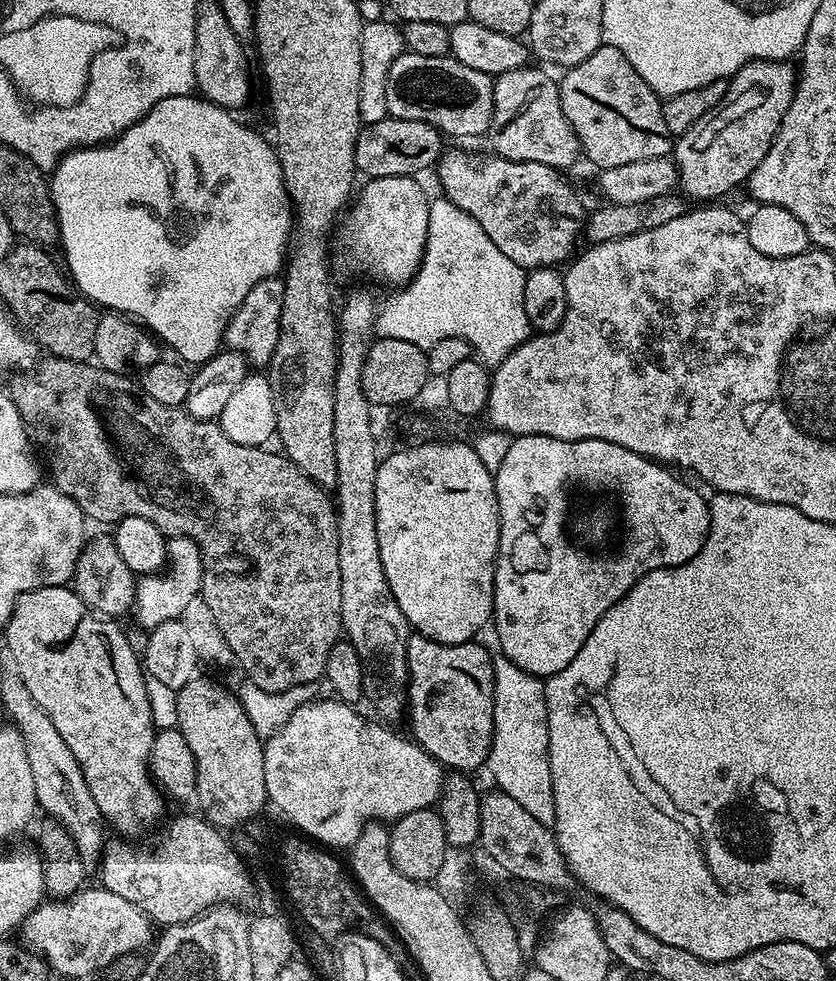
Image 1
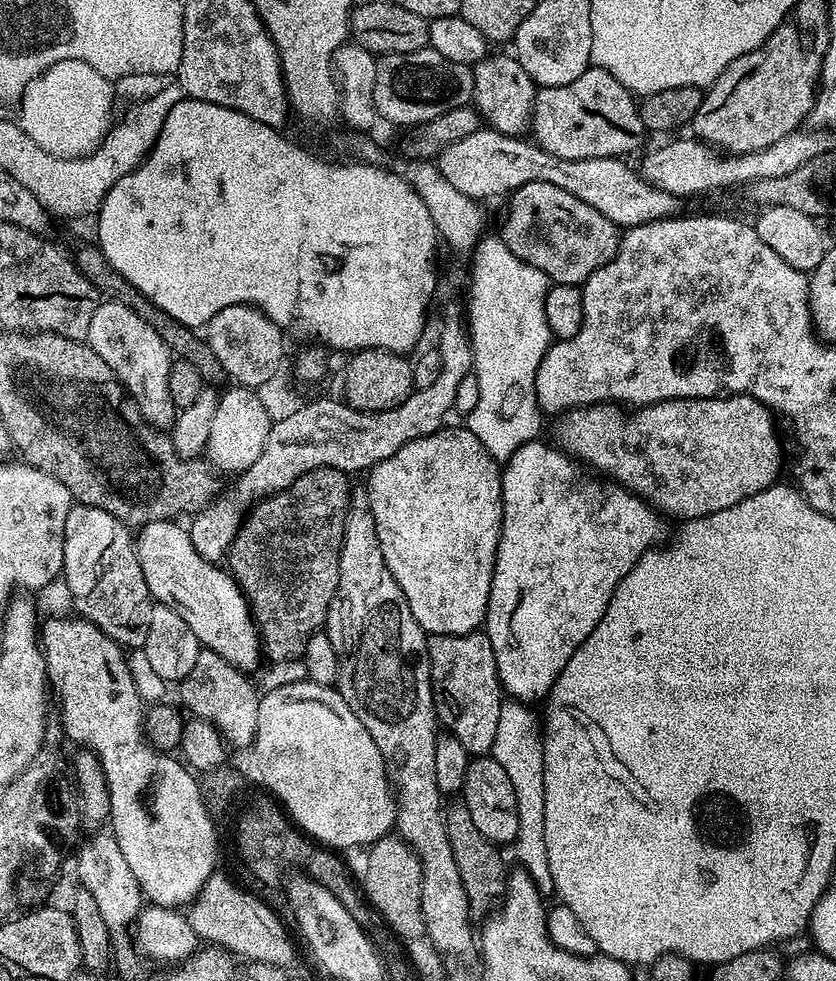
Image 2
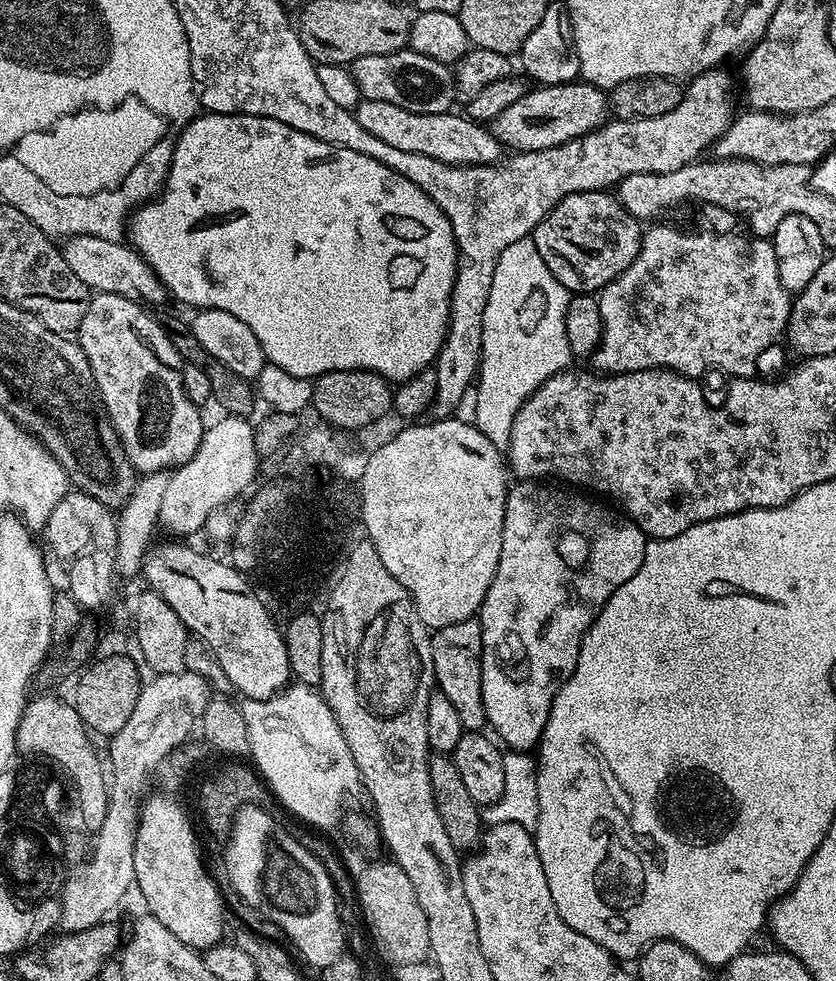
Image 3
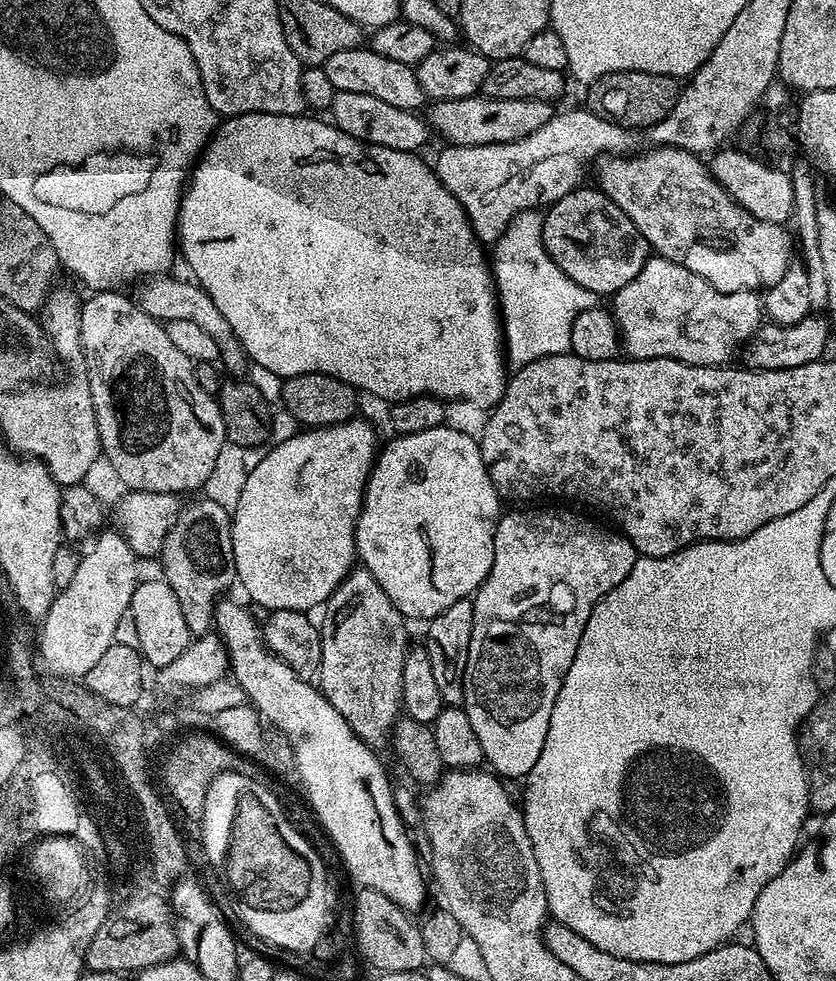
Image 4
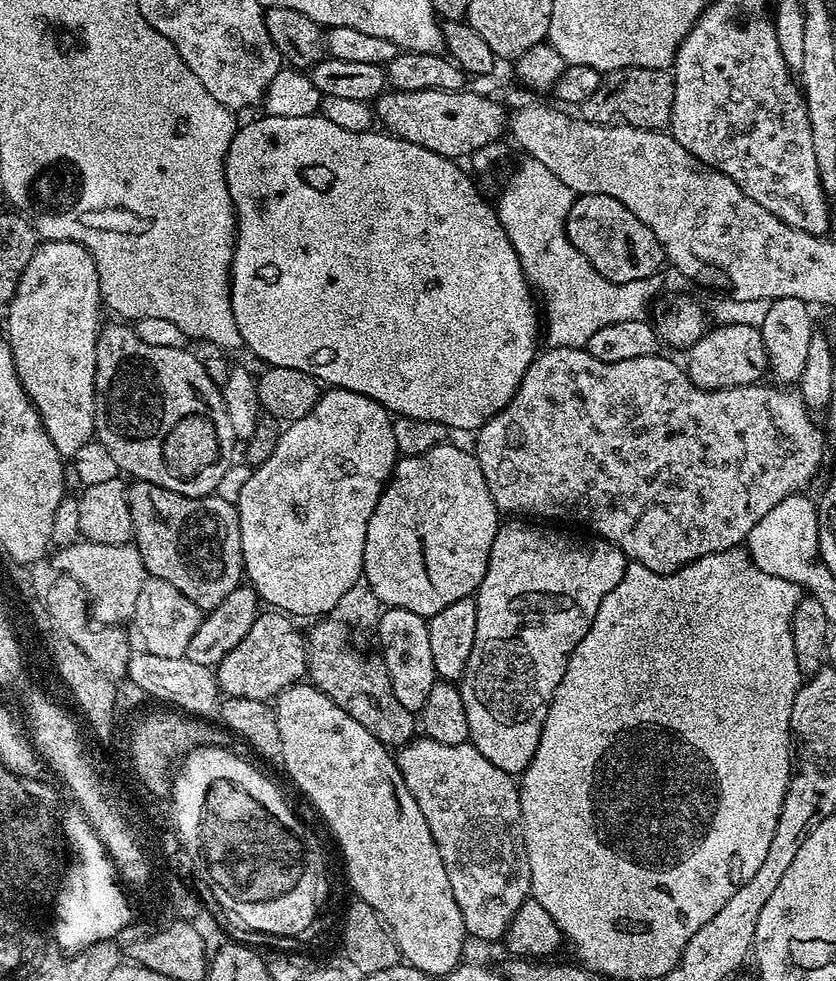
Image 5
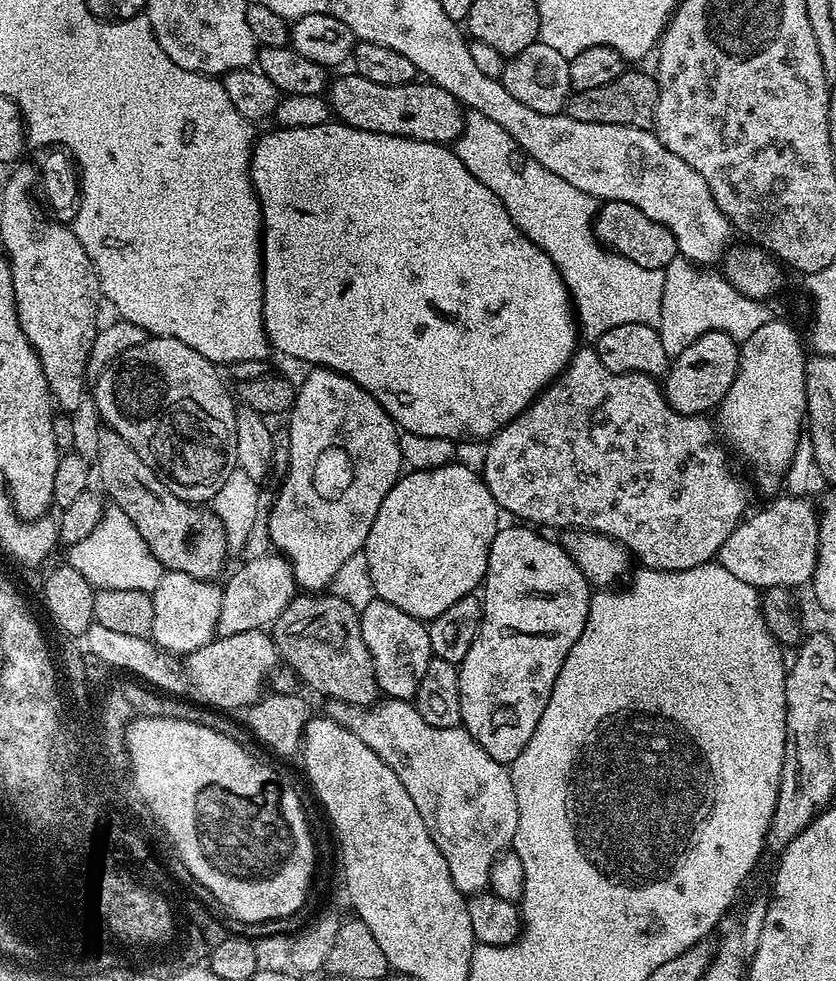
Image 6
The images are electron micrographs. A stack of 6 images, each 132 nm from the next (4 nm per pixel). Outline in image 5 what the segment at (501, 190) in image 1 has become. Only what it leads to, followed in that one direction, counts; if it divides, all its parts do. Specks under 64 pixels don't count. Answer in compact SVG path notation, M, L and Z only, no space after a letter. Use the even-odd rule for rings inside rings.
M610 194L577 195L564 225L572 245L610 282L638 282L657 275L659 268L665 267L666 257L654 230L650 230L642 218L634 218L634 214L630 214L618 198L610 198Z

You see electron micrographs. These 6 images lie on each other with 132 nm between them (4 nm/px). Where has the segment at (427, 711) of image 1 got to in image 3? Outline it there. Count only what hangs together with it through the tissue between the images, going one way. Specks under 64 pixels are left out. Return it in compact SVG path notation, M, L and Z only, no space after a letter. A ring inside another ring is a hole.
M479 619L442 626L431 633L431 638L435 687L450 698L465 730L483 729L486 721L482 706L482 626Z

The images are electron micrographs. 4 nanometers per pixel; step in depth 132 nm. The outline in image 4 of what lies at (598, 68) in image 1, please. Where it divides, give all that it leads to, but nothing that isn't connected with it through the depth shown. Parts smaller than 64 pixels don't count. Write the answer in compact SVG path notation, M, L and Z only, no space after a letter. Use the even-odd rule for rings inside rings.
M483 94L457 100L438 100L427 109L426 120L433 133L438 134L449 145L486 146L487 144L509 144L515 140L542 130L554 114L553 105L537 100L495 100Z

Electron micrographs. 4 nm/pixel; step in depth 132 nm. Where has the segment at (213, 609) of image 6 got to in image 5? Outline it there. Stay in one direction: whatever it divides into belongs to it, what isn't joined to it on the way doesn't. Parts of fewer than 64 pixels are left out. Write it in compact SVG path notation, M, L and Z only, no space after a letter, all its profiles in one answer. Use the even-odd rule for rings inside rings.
M151 578L145 579L142 590L138 594L138 602L136 603L136 612L132 616L130 621L131 627L136 627L136 632L134 630L135 639L138 641L140 639L139 647L143 651L149 652L150 654L158 654L158 658L178 658L179 656L186 656L187 646L190 644L190 640L194 638L195 632L198 630L202 621L202 609L198 606L194 606L194 602L190 602L190 598L186 598L186 594L182 594L182 590L174 590L174 586L170 586L170 582L162 582L161 580L153 580Z

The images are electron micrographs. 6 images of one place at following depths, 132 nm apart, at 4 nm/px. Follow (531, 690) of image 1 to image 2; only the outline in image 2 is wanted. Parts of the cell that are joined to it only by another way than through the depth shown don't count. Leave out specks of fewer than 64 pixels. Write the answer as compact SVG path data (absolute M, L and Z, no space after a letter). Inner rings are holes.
M508 698L500 705L498 734L494 734L491 755L506 770L518 798L518 834L514 841L516 860L521 869L530 874L541 894L553 891L550 862L546 858L546 782L544 781L544 738L542 724L527 703Z

